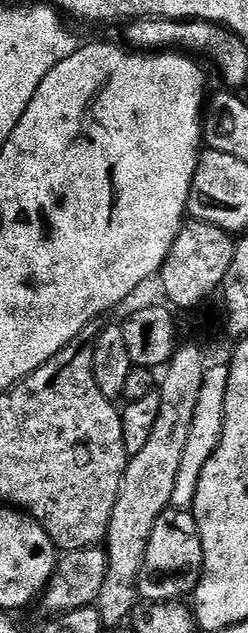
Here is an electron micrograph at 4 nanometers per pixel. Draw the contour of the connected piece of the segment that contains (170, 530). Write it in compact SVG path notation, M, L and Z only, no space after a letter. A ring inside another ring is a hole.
M174 506L166 508L161 518L157 518L157 526L153 526L153 534L145 550L137 585L140 597L156 604L182 601L194 593L202 573L203 547L194 511Z

